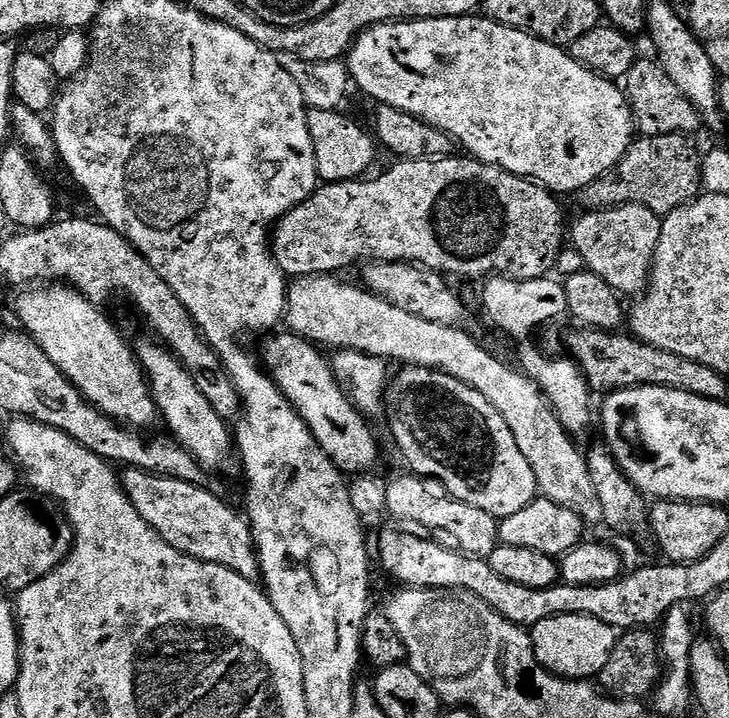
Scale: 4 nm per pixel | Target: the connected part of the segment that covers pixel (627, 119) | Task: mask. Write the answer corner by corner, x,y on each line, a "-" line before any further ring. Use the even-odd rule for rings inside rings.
469,14
466,16
458,17
451,16
450,18
434,18
433,20
398,20
390,24
374,24
372,27
367,28
365,32
361,32
359,36
356,37
354,43
352,43
351,48
348,49
346,53
346,67
348,74
353,85
356,84
369,96
372,100
377,100
380,106
384,108
393,108
399,112
405,112
410,114
414,118
419,120
425,120
430,126
434,126
438,130
442,130
448,136
451,136
453,141
457,145
460,144
465,148
463,151
467,153
469,157
481,160
483,164
493,164
496,168
501,168
504,172
509,172
515,176
521,176
523,180
532,180
536,184
541,184
543,188
547,188
549,192
553,194
561,194
560,192
572,192
572,194
579,193
580,189
590,186
590,182
594,182
599,176
605,176
605,174
620,161
621,158
626,154
626,150
630,147
634,139
634,125
632,122
632,110
628,107
628,97
623,91
613,81
605,80
603,76
599,76
598,73
592,72
589,68
584,68
582,65
576,61
571,54
569,54
565,49
559,48
556,44
551,44
550,42
542,42
538,38
534,38
530,34
526,34
522,30
514,30
510,26
502,26
498,22
490,22
483,18
477,18
475,15

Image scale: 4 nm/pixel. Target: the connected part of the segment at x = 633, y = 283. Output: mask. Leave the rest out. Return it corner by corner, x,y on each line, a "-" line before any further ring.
637,204
588,210
570,224
570,244
576,247
587,271
593,272
618,294
635,297
645,291
660,237
661,217

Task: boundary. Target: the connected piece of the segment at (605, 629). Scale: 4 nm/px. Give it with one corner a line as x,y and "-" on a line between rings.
551,616
530,629
532,652
536,661
549,672
569,680
588,680
606,666
612,647
617,642
617,633
610,626
589,616

